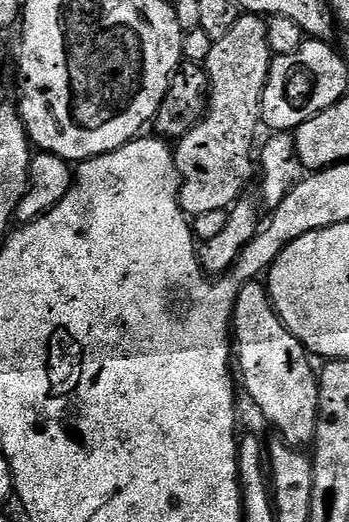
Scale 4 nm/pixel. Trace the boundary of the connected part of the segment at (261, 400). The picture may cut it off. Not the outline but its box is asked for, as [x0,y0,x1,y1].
[232,280,319,446]

